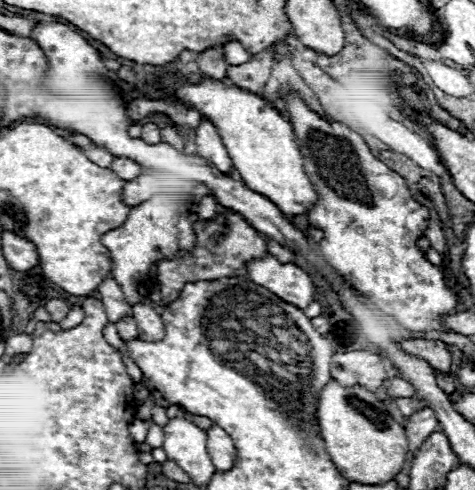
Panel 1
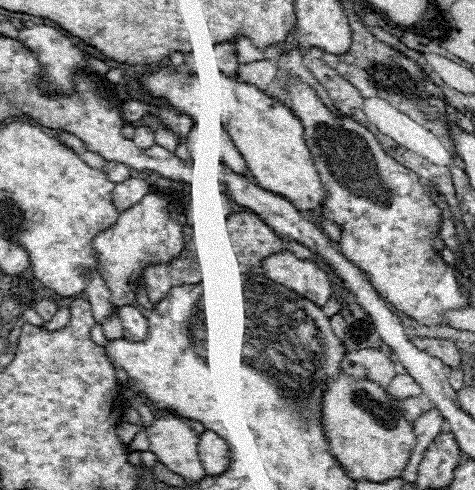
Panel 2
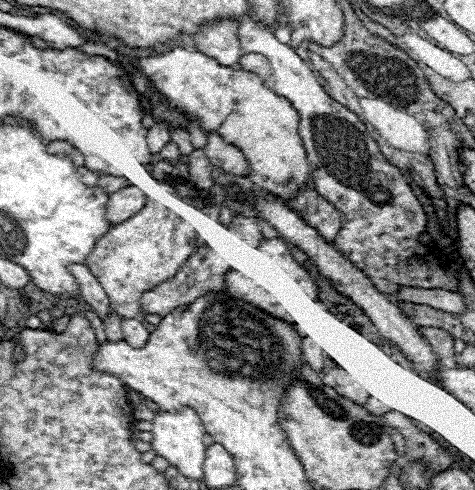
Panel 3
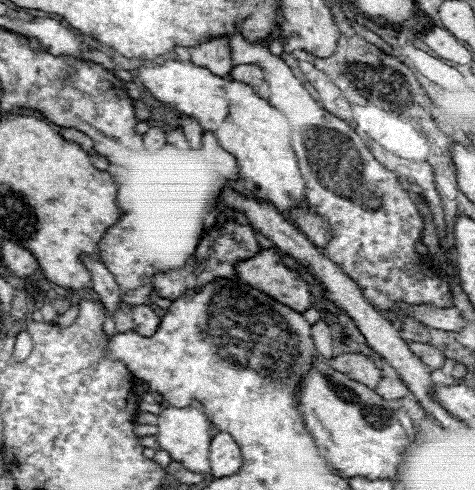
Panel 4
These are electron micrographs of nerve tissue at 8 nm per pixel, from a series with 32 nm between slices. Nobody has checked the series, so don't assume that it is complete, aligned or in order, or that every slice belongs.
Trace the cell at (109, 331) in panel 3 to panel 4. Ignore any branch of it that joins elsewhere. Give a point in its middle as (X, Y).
(123, 320)

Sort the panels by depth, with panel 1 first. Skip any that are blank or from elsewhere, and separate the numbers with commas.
1, 2, 4, 3

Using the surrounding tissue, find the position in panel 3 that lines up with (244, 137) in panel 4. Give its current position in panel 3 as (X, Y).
(250, 128)

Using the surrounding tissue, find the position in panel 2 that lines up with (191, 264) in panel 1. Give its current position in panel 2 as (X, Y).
(177, 267)

